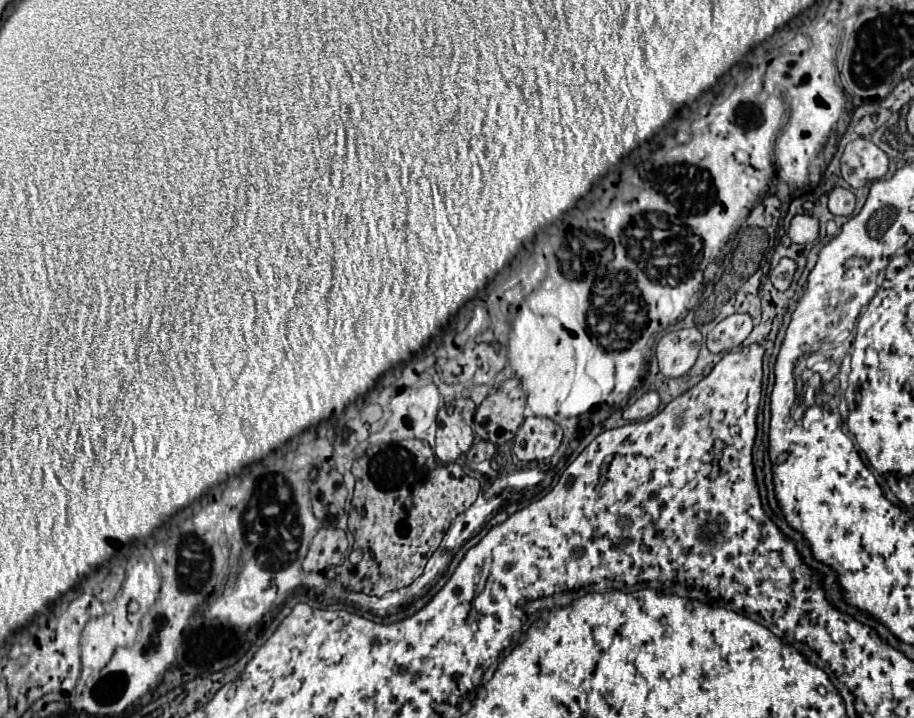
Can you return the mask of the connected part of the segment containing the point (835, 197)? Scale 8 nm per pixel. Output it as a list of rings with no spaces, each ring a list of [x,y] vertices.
[[[835,187],[829,193],[829,211],[835,216],[851,216],[855,209],[855,195],[849,189]]]

